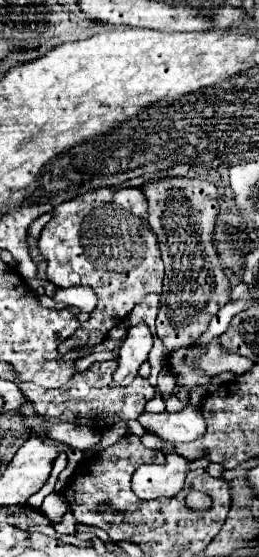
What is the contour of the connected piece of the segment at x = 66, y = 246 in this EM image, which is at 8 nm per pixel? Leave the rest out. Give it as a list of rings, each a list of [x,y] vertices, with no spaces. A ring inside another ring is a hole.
[[[98,188],[92,192],[86,192],[70,202],[64,202],[62,206],[54,208],[52,220],[44,226],[38,248],[42,256],[48,262],[46,278],[58,286],[58,288],[72,288],[72,286],[90,286],[98,296],[98,306],[94,312],[90,312],[90,318],[80,324],[80,328],[66,340],[60,342],[58,352],[64,356],[66,352],[86,346],[86,344],[100,344],[106,340],[112,326],[116,326],[128,312],[142,300],[142,296],[150,292],[162,292],[162,278],[164,278],[164,266],[160,258],[158,240],[154,238],[154,232],[146,226],[146,198],[142,190],[138,188]]]

